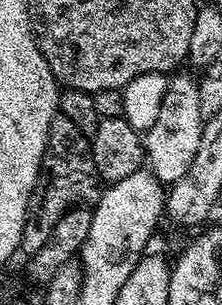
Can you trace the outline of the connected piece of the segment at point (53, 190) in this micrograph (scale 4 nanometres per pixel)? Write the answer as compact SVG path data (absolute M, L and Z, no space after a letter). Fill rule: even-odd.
M57 113L49 125L49 137L45 145L43 160L39 166L39 179L31 194L31 204L27 207L25 217L25 229L21 229L21 241L19 251L33 257L45 241L53 233L53 228L65 213L69 213L75 207L91 205L98 200L101 194L101 180L94 165L91 152L92 140L83 135L69 117Z

